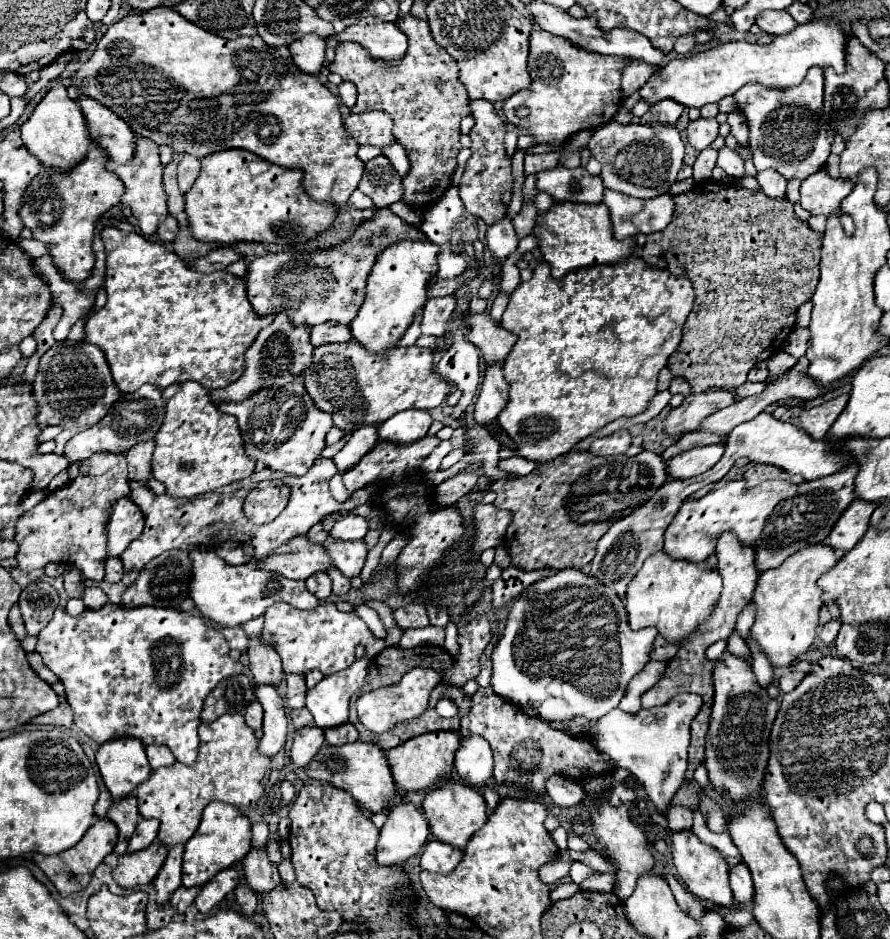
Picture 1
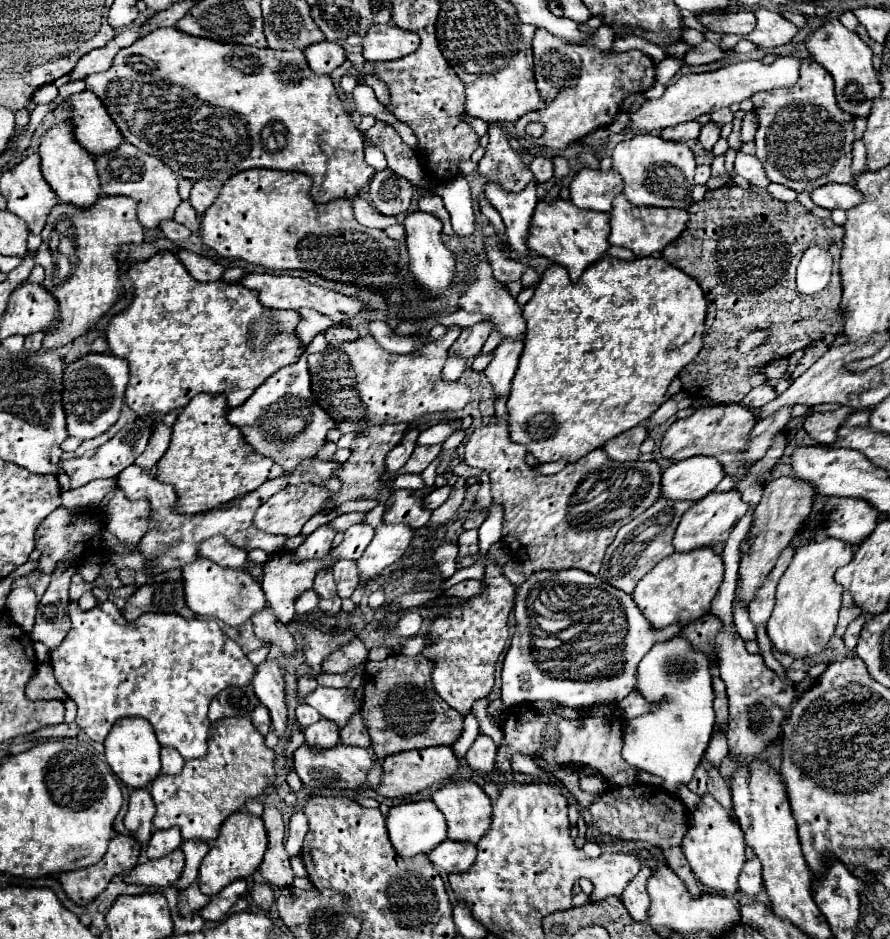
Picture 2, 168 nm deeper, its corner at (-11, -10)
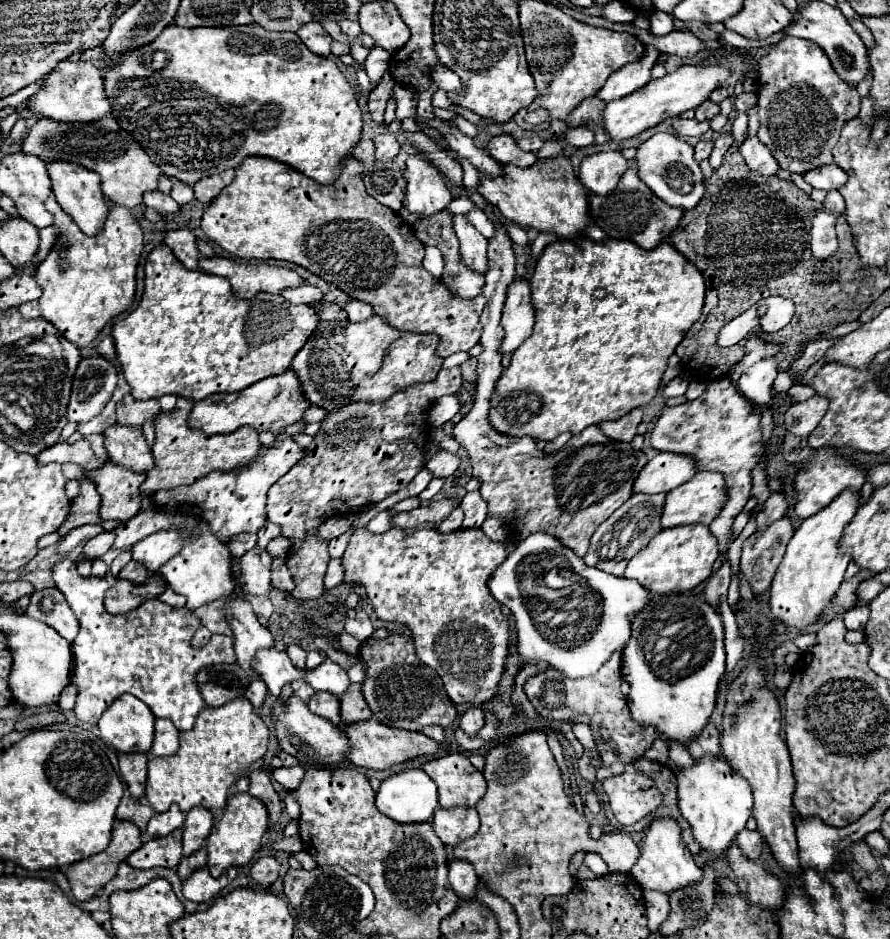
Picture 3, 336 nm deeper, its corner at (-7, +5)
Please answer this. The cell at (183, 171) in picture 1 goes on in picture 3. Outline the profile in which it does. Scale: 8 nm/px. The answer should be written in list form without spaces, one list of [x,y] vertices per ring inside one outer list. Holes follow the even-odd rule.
[[[228,169],[224,173],[216,173],[212,177],[204,177],[204,181],[196,181],[196,185],[192,185],[194,197],[198,201],[202,201],[204,205],[210,203],[228,185],[228,181],[232,181],[232,177],[234,177],[234,169]]]

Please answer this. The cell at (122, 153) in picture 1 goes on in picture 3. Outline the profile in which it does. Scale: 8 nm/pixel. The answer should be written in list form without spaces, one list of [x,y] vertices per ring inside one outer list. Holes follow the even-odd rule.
[[[60,63],[46,75],[46,89],[30,97],[30,109],[42,117],[64,123],[90,123],[110,113],[110,103],[104,93],[102,73],[94,63]]]

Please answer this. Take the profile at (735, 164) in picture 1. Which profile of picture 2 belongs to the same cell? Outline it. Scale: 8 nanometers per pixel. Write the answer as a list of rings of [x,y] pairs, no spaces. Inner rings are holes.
[[[738,152],[734,166],[736,166],[738,174],[740,174],[744,180],[748,180],[752,186],[756,186],[756,188],[766,188],[766,186],[770,184],[768,176],[766,176],[766,172],[764,172],[764,166],[762,166],[762,162],[760,162],[756,156]]]

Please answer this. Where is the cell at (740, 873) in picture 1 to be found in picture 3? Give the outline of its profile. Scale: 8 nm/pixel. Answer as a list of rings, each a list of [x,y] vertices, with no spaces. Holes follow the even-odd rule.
[[[750,829],[740,831],[740,833],[738,833],[738,837],[736,837],[736,843],[738,843],[740,851],[742,851],[750,861],[754,861],[754,859],[762,853],[762,845],[764,845],[764,843],[762,843],[760,833],[750,831]]]

